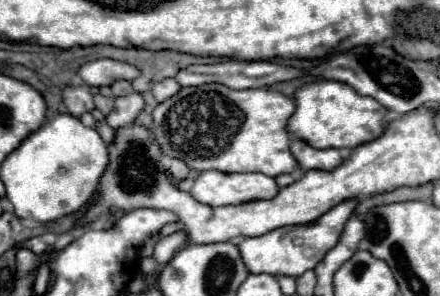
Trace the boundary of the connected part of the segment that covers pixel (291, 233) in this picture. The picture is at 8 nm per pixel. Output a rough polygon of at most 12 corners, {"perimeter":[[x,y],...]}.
{"perimeter":[[357,200],[239,238],[251,274],[297,278],[337,244]]}

